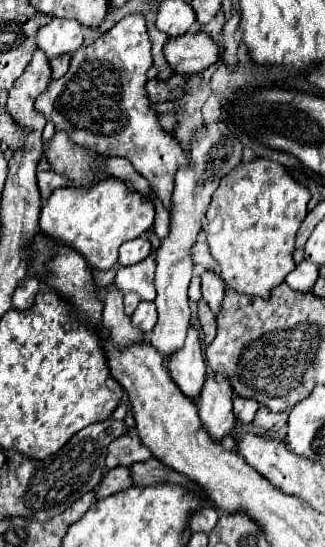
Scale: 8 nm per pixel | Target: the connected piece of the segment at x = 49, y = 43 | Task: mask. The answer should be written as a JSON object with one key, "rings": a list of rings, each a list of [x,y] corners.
{"rings":[[[53,18],[53,22],[43,26],[37,34],[37,48],[41,48],[47,54],[47,58],[71,54],[79,50],[81,44],[83,44],[83,26],[77,20]]]}

